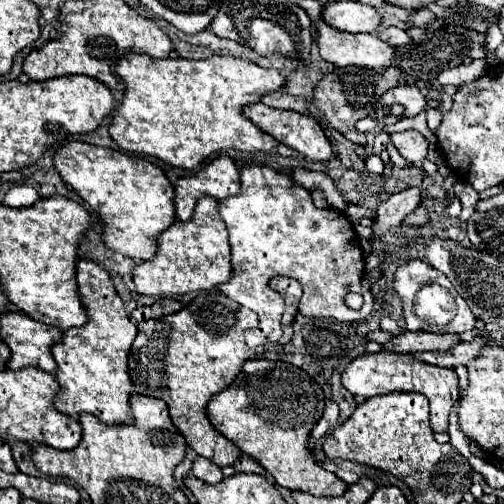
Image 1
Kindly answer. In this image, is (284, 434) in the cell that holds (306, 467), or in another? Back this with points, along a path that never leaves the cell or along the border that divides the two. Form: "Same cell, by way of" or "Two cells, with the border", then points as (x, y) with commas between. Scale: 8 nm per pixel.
Same cell, by way of (292, 452)

